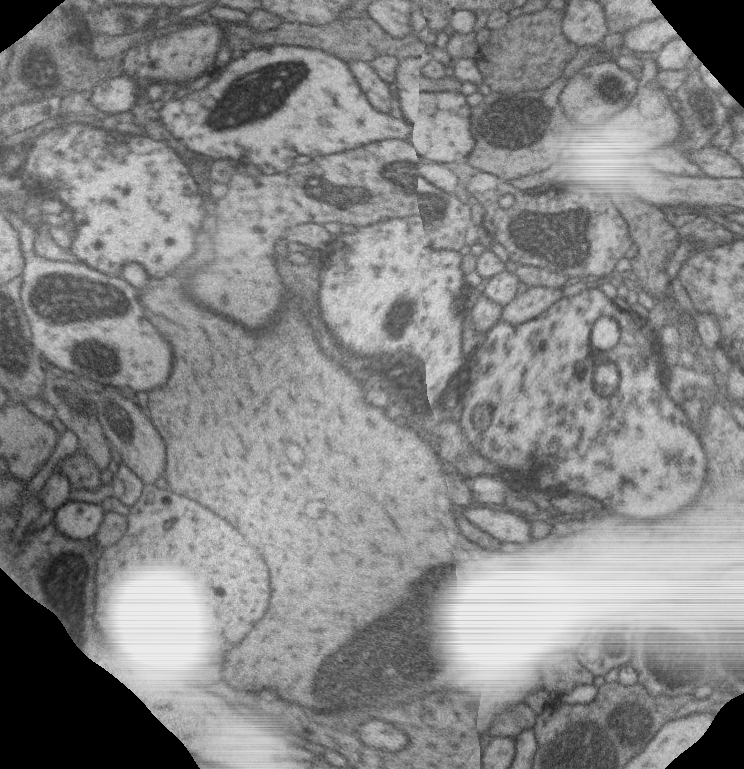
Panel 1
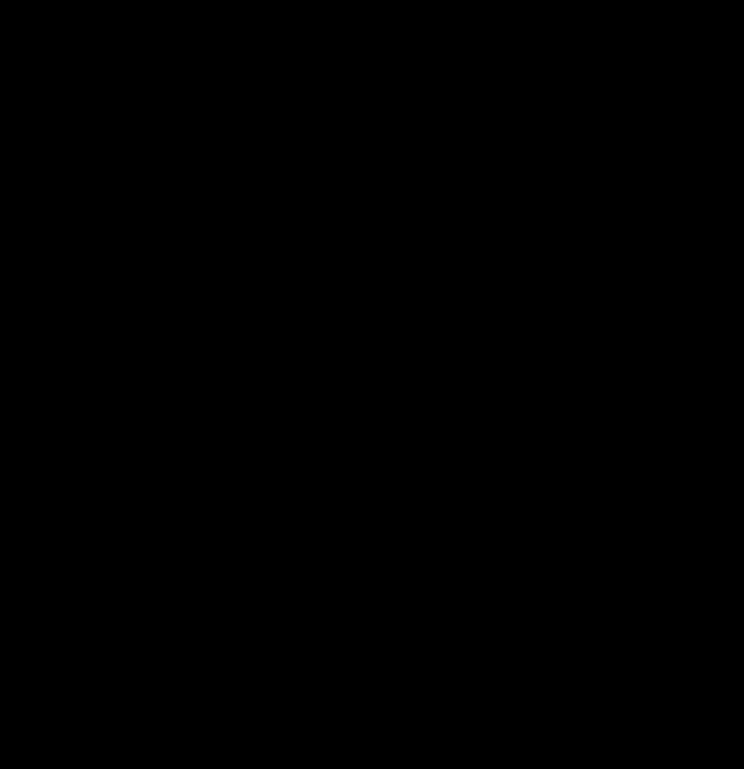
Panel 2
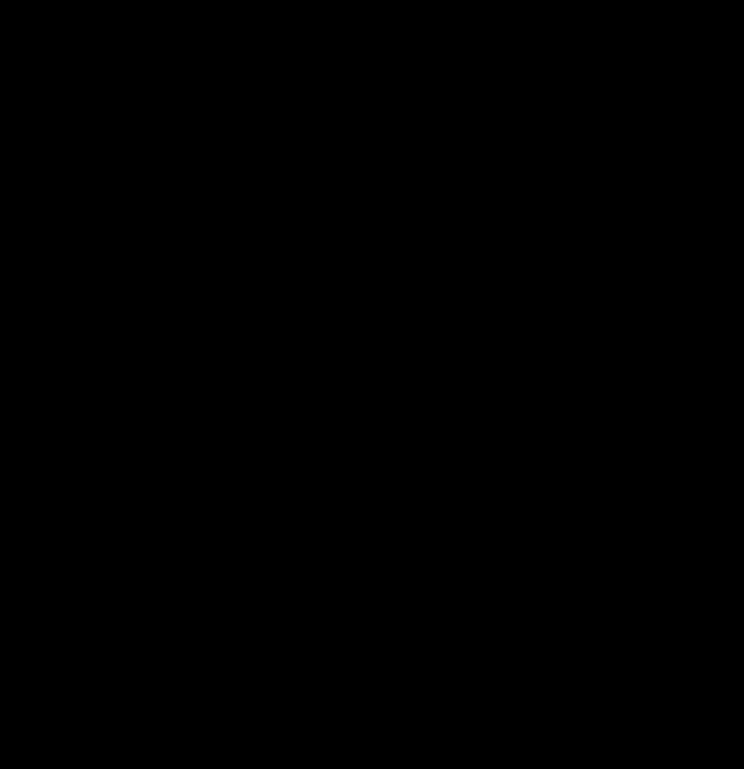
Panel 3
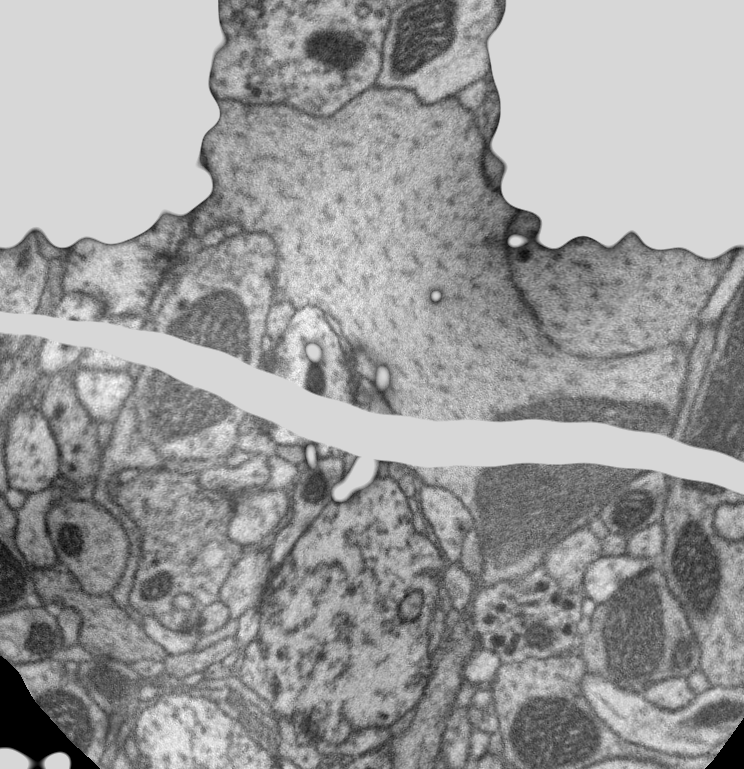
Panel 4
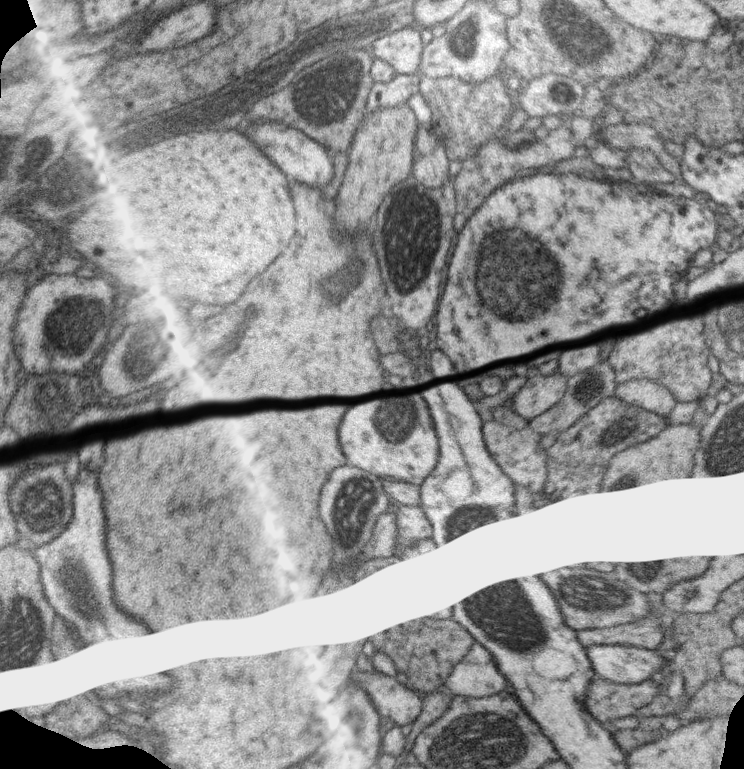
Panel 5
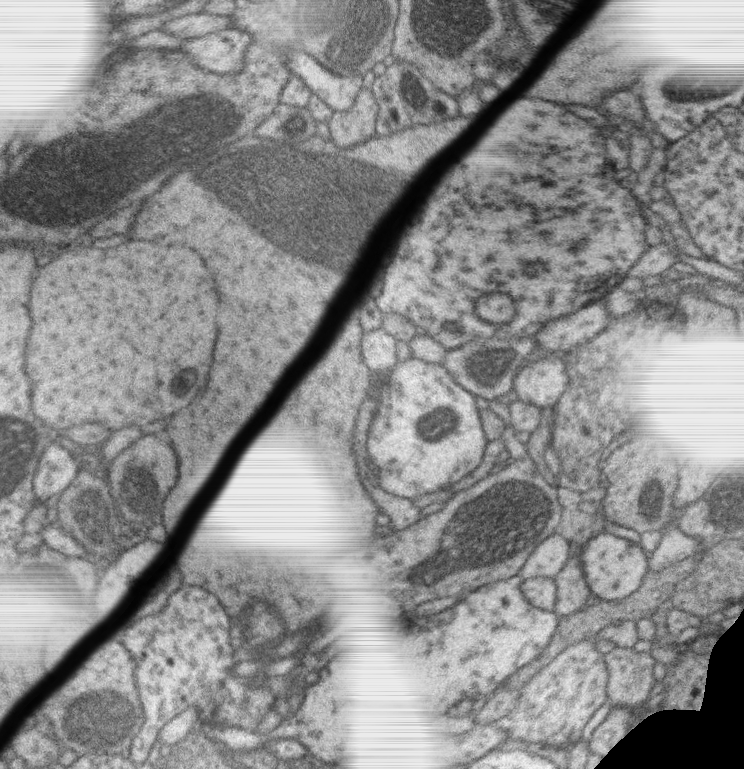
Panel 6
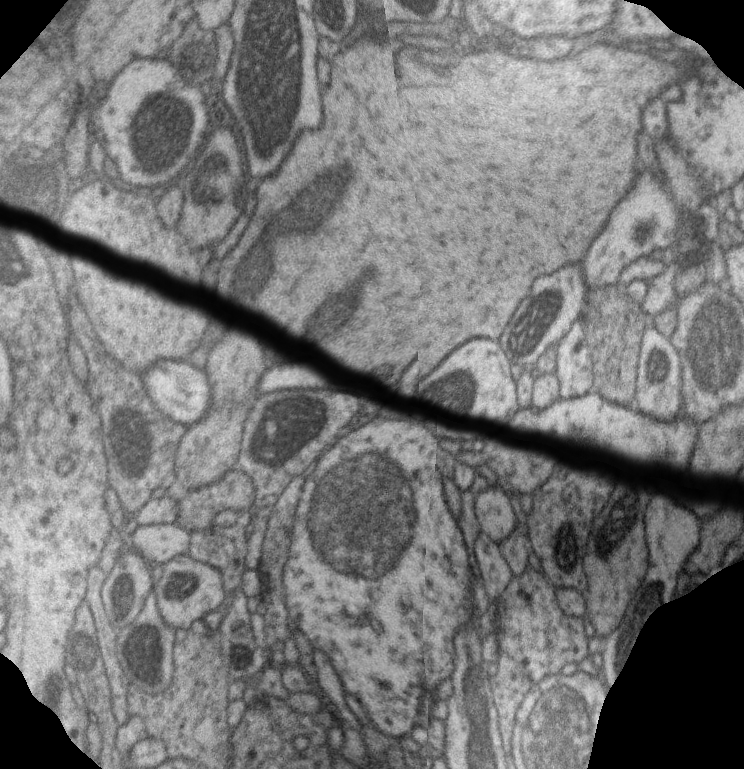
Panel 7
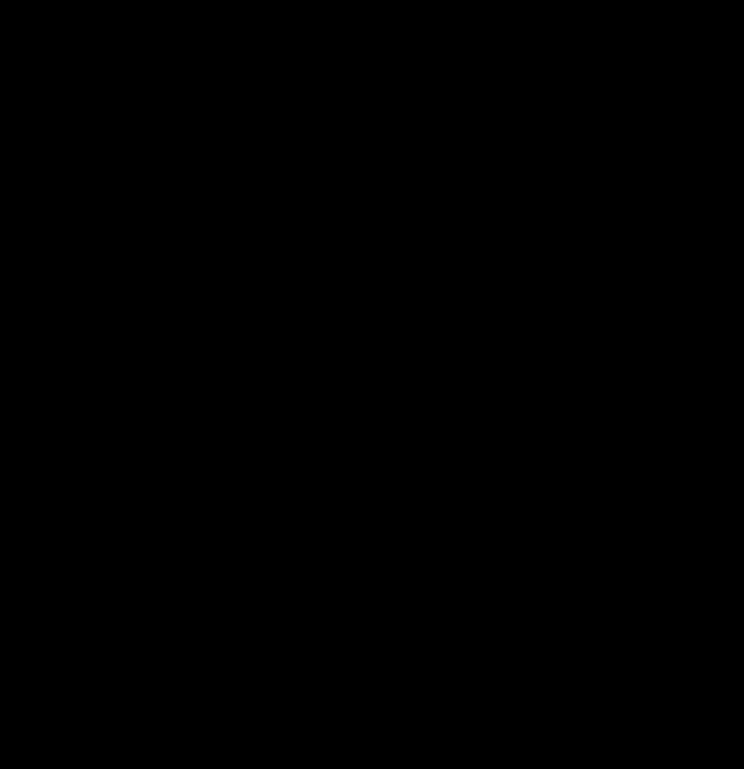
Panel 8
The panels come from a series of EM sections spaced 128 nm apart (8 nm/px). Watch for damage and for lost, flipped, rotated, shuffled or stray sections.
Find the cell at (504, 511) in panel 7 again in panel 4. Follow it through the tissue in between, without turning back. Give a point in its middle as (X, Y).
(256, 514)

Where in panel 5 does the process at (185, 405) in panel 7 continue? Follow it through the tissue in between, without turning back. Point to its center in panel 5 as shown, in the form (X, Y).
(297, 157)

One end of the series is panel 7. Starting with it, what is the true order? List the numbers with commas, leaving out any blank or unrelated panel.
7, 5, 4, 6, 1

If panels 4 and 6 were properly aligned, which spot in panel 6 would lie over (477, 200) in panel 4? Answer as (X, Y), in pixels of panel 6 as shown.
(194, 442)

